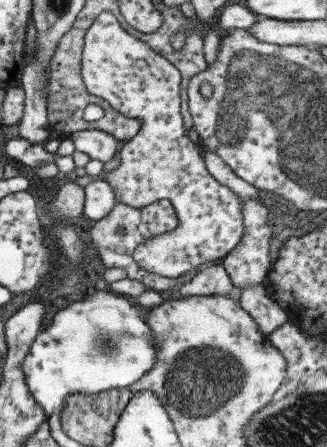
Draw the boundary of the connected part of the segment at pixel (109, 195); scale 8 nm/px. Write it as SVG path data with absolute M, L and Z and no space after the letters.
M98 177L93 182L84 187L86 200L84 200L84 210L82 216L91 220L100 221L110 214L112 206L116 204L114 189L103 177Z

